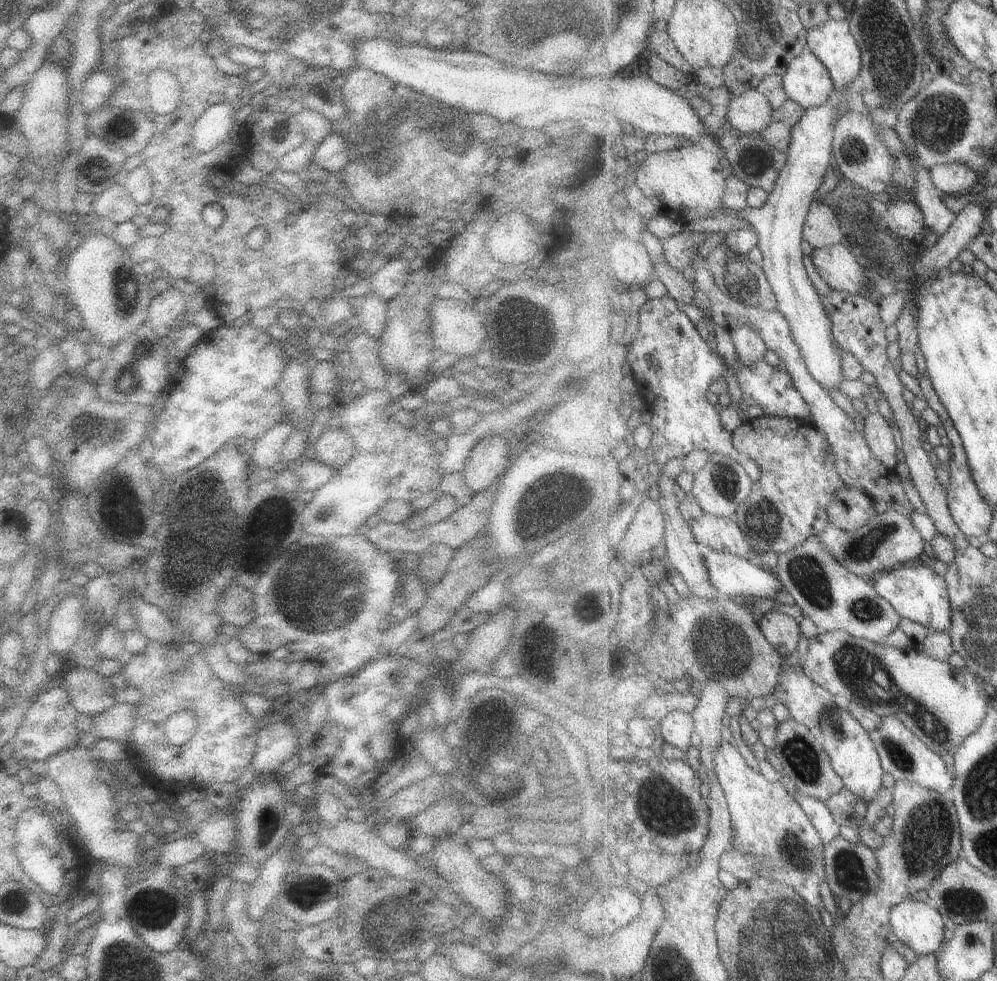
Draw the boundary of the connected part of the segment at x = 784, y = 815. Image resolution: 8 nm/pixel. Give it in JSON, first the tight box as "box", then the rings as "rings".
{"box":[715,742,827,909],"rings":[[[723,742],[717,750],[715,769],[725,790],[734,821],[734,842],[743,853],[765,858],[760,876],[793,886],[810,904],[820,909],[820,884],[827,878],[823,836],[812,824],[807,809],[779,781],[770,781],[746,761],[738,742]]]}

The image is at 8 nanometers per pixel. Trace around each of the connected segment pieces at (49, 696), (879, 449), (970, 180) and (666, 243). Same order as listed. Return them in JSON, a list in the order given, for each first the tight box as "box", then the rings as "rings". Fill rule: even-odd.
[{"box":[6,681,81,762],"rings":[[[59,681],[51,684],[33,702],[16,732],[16,737],[8,746],[6,754],[11,754],[18,760],[46,762],[50,756],[54,756],[62,750],[76,748],[81,733],[77,728],[78,714],[70,703],[70,694],[68,694],[66,686]]]},{"box":[864,413,898,471],"rings":[[[870,413],[865,420],[864,434],[873,457],[884,463],[890,471],[896,471],[898,462],[898,442],[892,422],[881,413]]]},{"box":[931,163,980,195],"rings":[[[964,163],[938,165],[931,170],[931,175],[945,195],[968,194],[980,182],[980,174]]]},{"box":[661,228,712,272],"rings":[[[687,228],[677,235],[666,237],[661,242],[663,244],[664,256],[670,261],[670,264],[684,272],[690,266],[695,257],[700,255],[700,246],[712,236],[712,233],[693,234]],[[697,250],[697,254],[695,253]]]}]

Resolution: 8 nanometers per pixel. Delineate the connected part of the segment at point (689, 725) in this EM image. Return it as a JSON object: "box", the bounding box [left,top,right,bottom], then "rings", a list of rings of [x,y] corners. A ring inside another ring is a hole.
{"box":[660,710,695,749],"rings":[[[681,710],[672,711],[667,714],[660,722],[664,741],[683,749],[690,748],[692,745],[692,734],[695,729],[695,718],[693,714],[682,712]]]}

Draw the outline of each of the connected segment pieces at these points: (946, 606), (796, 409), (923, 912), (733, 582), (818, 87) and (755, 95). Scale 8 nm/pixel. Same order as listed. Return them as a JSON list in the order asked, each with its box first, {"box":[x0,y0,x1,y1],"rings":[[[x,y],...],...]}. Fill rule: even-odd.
[{"box":[875,562,955,631],"rings":[[[922,562],[906,563],[876,576],[875,587],[888,602],[904,617],[919,622],[930,631],[949,631],[955,622],[955,608],[947,578],[936,574]]]},{"box":[733,358,812,419],"rings":[[[738,358],[733,367],[736,370],[737,382],[744,392],[745,398],[751,402],[760,404],[761,408],[768,415],[778,415],[781,417],[812,419],[811,404],[802,396],[802,393],[795,385],[793,376],[787,370],[782,372],[778,367],[770,366],[765,359],[744,365]]]},{"box":[891,899,946,955],"rings":[[[906,899],[891,912],[893,939],[919,955],[937,953],[946,942],[943,912],[924,901]]]},{"box":[706,552,786,599],"rings":[[[712,552],[706,560],[711,570],[713,583],[727,597],[741,599],[744,596],[772,598],[786,590],[785,582],[775,570],[752,563],[750,558],[726,552]]]},{"box":[783,46,837,110],"rings":[[[809,46],[798,58],[792,61],[789,71],[783,77],[789,98],[799,102],[806,110],[826,104],[837,89],[827,64],[824,64],[824,61],[820,60],[820,57],[816,56],[816,53]]]},{"box":[726,89,775,135],"rings":[[[750,89],[746,94],[732,97],[726,116],[728,125],[744,135],[762,134],[775,120],[775,108],[770,99],[758,89]]]}]

